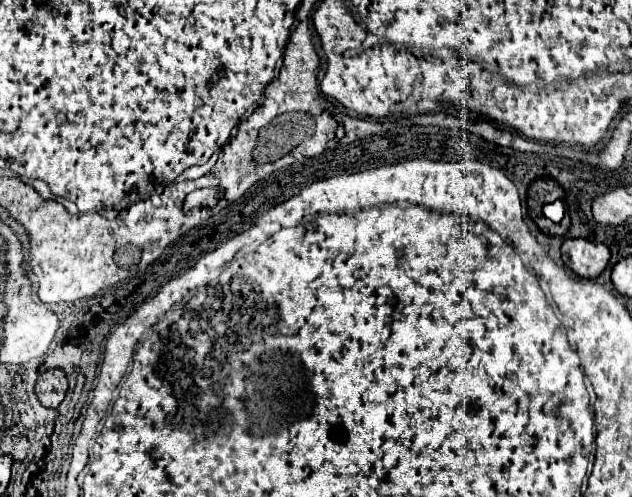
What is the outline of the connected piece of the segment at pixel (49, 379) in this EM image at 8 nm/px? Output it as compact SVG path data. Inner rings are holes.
M47 369L39 375L39 381L35 385L35 393L43 407L57 409L67 393L67 377L61 369Z

